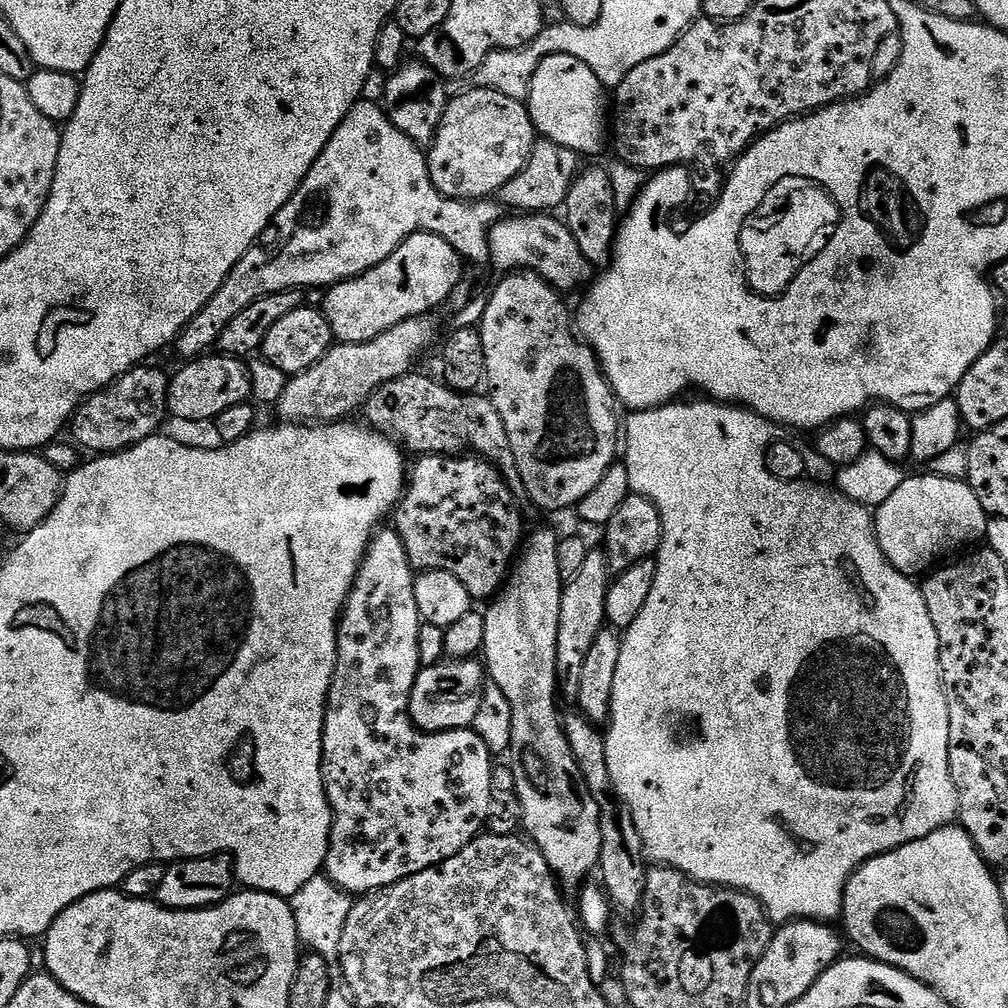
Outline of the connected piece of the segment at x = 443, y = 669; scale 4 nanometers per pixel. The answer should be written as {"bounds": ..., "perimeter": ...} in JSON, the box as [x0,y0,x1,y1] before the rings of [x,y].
{"bounds":[410,660,485,734],"perimeter":[[[449,660],[429,668],[421,668],[414,690],[410,694],[410,714],[416,727],[423,732],[443,734],[450,730],[475,725],[478,709],[484,697],[485,667],[477,660]]]}

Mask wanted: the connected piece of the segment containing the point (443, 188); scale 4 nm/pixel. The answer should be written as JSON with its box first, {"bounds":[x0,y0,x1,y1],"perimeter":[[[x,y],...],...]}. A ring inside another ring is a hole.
{"bounds":[426,88,538,202],"perimeter":[[[469,88],[469,92],[449,99],[426,155],[430,178],[442,195],[475,202],[495,197],[510,178],[524,169],[538,133],[525,101],[506,98],[498,90]]]}

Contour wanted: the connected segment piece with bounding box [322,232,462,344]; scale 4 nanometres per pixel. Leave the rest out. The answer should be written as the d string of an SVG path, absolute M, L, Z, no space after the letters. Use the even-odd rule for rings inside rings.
M419 232L406 238L398 246L398 250L394 250L394 254L390 254L390 258L386 258L378 266L366 270L361 276L343 280L341 284L333 284L323 293L322 311L330 322L333 337L342 344L370 342L370 338L378 338L378 334L390 330L390 326L398 326L398 322L431 313L431 308L438 307L459 286L460 264L462 265L462 257L456 253L454 246L434 234Z

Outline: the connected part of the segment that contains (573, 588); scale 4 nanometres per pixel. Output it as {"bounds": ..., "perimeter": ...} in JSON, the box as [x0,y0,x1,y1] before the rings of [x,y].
{"bounds":[556,550,614,702],"perimeter":[[[590,550],[586,554],[586,563],[573,580],[563,585],[564,593],[560,603],[560,621],[558,622],[558,646],[556,647],[556,678],[558,692],[569,702],[578,698],[578,677],[582,675],[582,662],[594,638],[606,627],[606,594],[614,579],[614,573],[608,566],[608,554],[603,550]]]}

